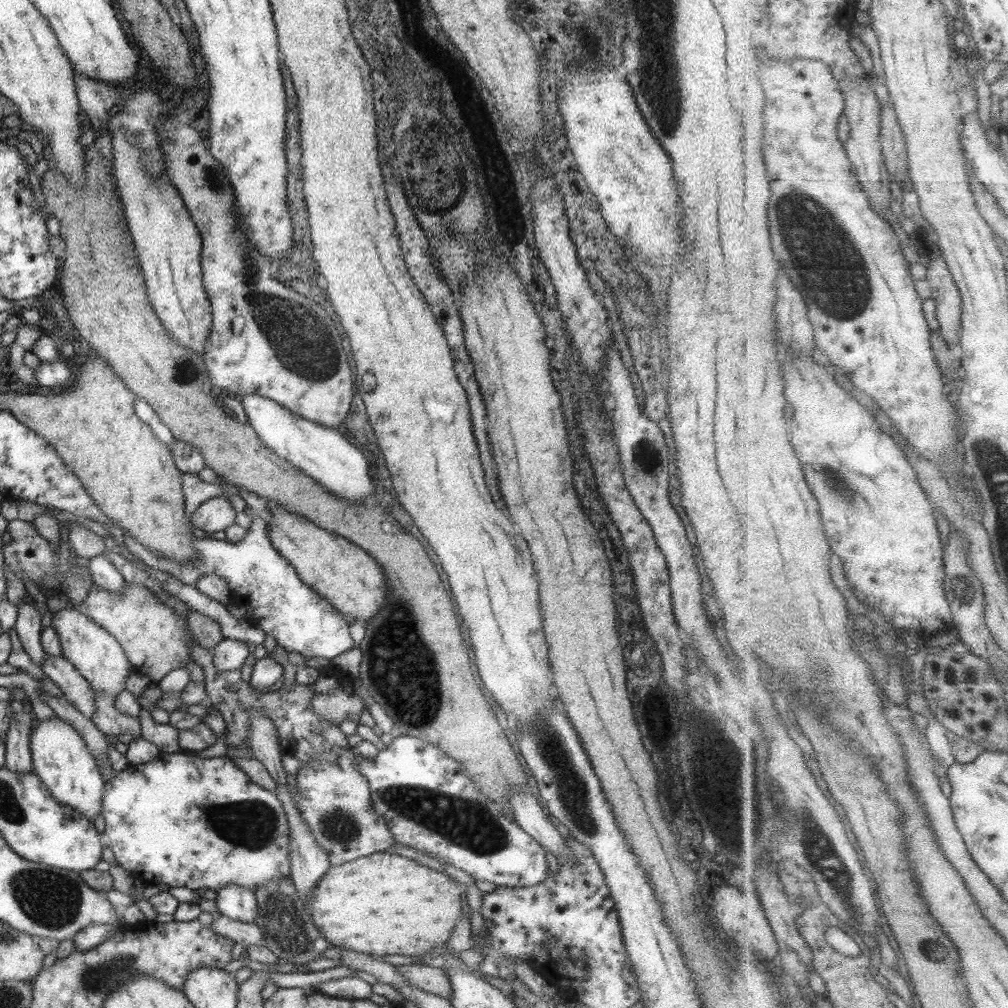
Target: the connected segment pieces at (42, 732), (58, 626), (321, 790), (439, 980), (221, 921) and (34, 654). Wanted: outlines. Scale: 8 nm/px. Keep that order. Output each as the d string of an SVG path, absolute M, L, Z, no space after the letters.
M56 715L52 720L40 720L40 724L32 730L29 749L33 771L48 787L51 796L63 805L78 810L94 823L102 808L105 780L82 736L66 720Z
M68 604L54 612L51 628L56 631L62 646L62 657L70 662L90 684L94 691L118 695L126 686L124 681L132 672L132 666L122 646L102 626L96 625L78 610L79 604Z
M335 746L332 750L313 758L308 764L301 765L295 774L298 790L293 790L289 786L293 801L301 810L305 825L309 826L317 844L329 854L330 866L342 866L357 858L390 850L395 843L393 834L388 830L387 822L376 814L371 805L371 790L368 781L357 769L359 758L352 753L351 747Z
M407 963L395 966L395 969L414 988L449 999L452 986L448 975L441 968L428 966L424 963Z
M222 913L213 916L211 929L220 936L229 938L235 943L242 943L245 948L250 945L262 945L263 934L259 926L254 923L247 923L226 918Z
M28 593L26 598L18 606L18 618L14 624L14 630L20 637L20 641L30 659L42 668L42 662L46 658L46 652L42 647L40 636L42 636L41 619L43 616L38 612L34 598Z

